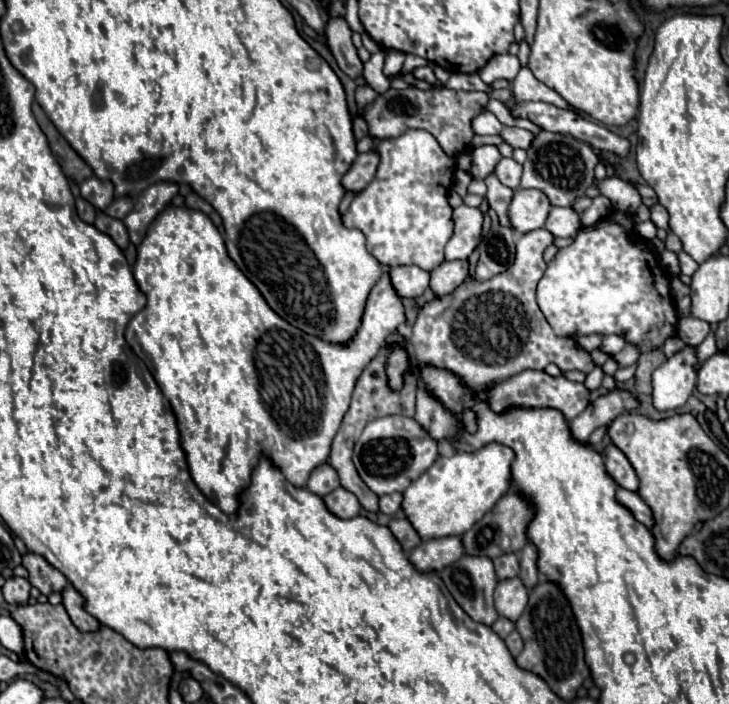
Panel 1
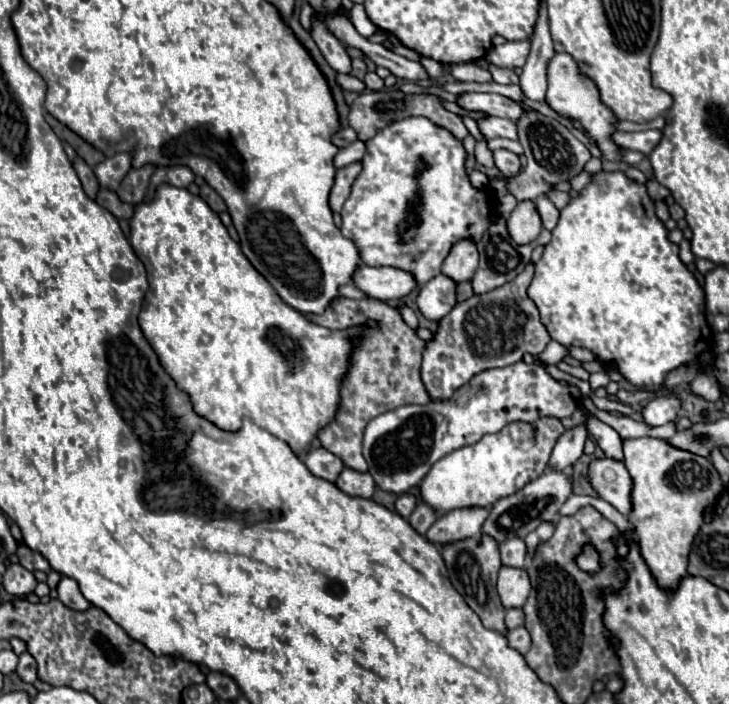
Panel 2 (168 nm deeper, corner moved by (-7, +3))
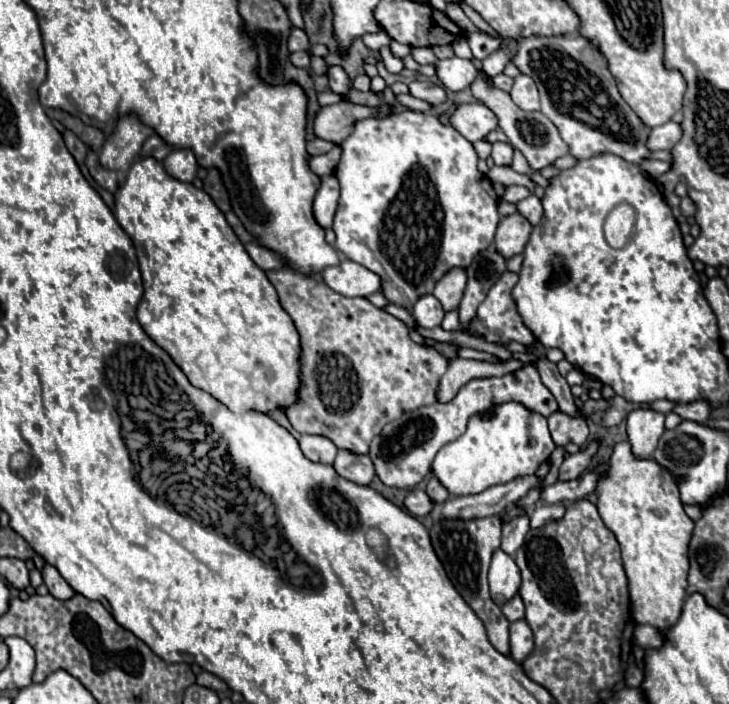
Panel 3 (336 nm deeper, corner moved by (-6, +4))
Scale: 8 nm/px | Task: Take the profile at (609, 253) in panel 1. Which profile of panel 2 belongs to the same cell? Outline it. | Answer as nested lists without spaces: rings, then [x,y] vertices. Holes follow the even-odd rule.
[[[605,171],[595,173],[593,183],[581,191],[581,197],[571,199],[571,203],[565,209],[561,209],[561,219],[551,233],[553,233],[553,239],[545,245],[545,253],[537,261],[535,277],[533,277],[533,283],[529,287],[529,297],[539,307],[541,321],[545,323],[551,339],[555,339],[555,341],[559,341],[561,345],[567,345],[567,347],[569,345],[587,347],[599,357],[601,363],[613,361],[619,367],[619,371],[623,373],[623,377],[637,387],[657,387],[657,385],[663,383],[665,373],[669,373],[671,369],[675,369],[681,363],[689,363],[689,361],[697,359],[703,351],[713,349],[713,333],[711,333],[711,329],[705,321],[705,315],[703,315],[703,305],[705,305],[703,289],[699,287],[693,273],[681,263],[679,247],[675,243],[667,241],[667,229],[657,219],[653,201],[647,195],[645,185],[637,185],[637,183],[629,181],[623,173],[605,173]]]

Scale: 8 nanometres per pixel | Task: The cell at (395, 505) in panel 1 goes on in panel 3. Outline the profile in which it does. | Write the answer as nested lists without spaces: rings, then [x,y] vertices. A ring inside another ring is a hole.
[[[416,488],[416,490],[412,490],[412,492],[406,496],[404,506],[406,506],[414,516],[428,516],[428,514],[434,510],[436,504],[432,502],[432,498],[430,498],[424,490]]]

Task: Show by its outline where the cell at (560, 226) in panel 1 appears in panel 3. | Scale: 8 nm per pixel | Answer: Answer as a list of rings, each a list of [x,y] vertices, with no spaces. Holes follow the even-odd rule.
[[[528,196],[528,198],[520,200],[520,202],[516,204],[516,208],[518,208],[518,212],[520,212],[532,226],[536,226],[536,222],[540,222],[542,216],[544,216],[542,204],[540,204],[540,200],[538,200],[536,196]]]

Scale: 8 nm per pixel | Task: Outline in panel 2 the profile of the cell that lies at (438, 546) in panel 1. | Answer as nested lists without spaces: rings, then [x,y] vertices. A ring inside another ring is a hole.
[[[475,507],[475,509],[461,509],[461,511],[451,511],[449,515],[441,515],[435,525],[427,531],[427,539],[439,547],[461,541],[461,539],[469,539],[479,535],[477,531],[481,531],[481,523],[485,521],[485,515],[489,511]]]

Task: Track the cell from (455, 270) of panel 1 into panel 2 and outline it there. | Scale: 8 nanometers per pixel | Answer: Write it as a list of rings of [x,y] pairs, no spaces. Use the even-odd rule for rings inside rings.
[[[439,273],[429,283],[421,285],[417,305],[427,319],[439,321],[453,309],[455,303],[457,303],[457,283],[451,277]]]

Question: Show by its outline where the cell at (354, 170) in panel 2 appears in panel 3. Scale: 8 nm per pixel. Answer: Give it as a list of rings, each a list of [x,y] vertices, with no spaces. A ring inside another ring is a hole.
[[[334,174],[320,176],[320,188],[314,196],[312,210],[314,210],[314,218],[316,218],[318,226],[324,230],[328,230],[332,226],[338,196],[340,196],[340,184],[336,182],[336,176]]]

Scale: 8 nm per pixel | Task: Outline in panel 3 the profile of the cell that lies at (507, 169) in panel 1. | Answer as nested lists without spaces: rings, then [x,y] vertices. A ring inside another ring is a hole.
[[[496,142],[492,144],[492,160],[496,166],[510,166],[512,162],[512,152],[514,148],[508,142]]]

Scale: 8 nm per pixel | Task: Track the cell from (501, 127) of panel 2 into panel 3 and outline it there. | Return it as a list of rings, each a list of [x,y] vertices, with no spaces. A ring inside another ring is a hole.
[[[480,102],[458,104],[450,116],[450,126],[458,130],[466,140],[476,142],[482,140],[490,130],[496,130],[496,118],[492,118],[492,110],[484,110]]]

